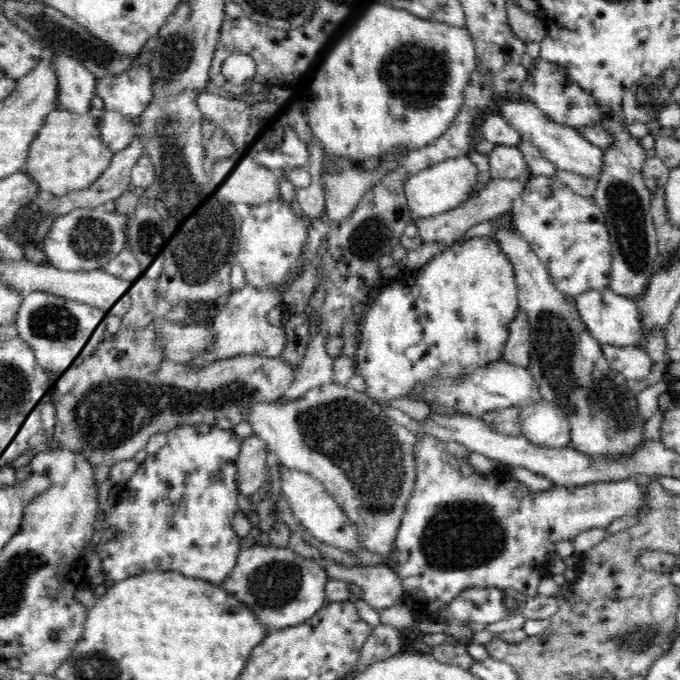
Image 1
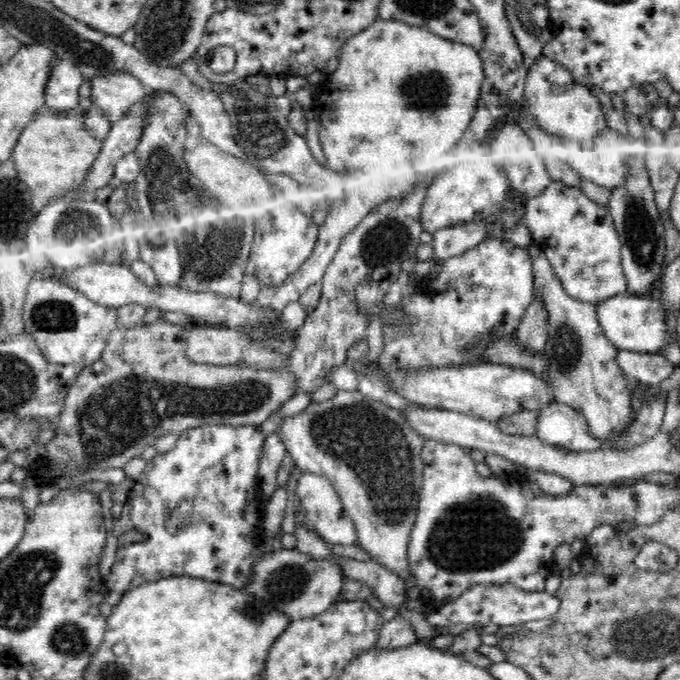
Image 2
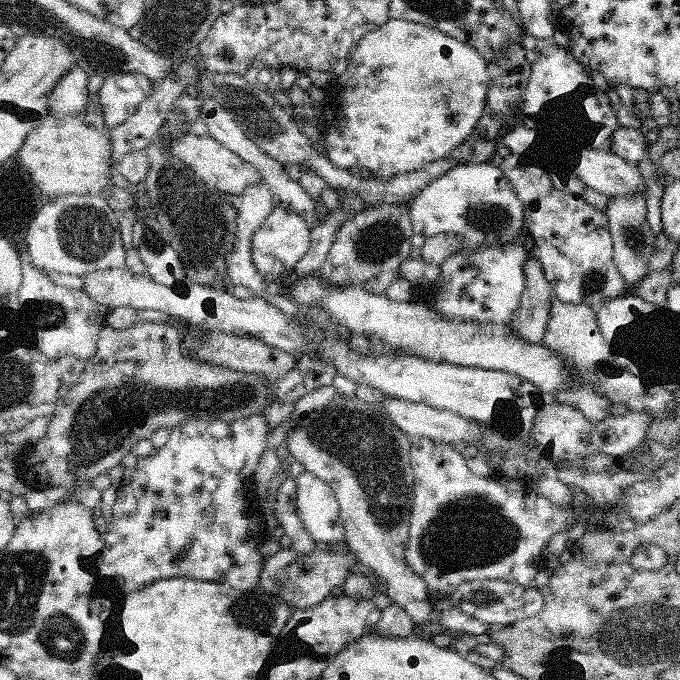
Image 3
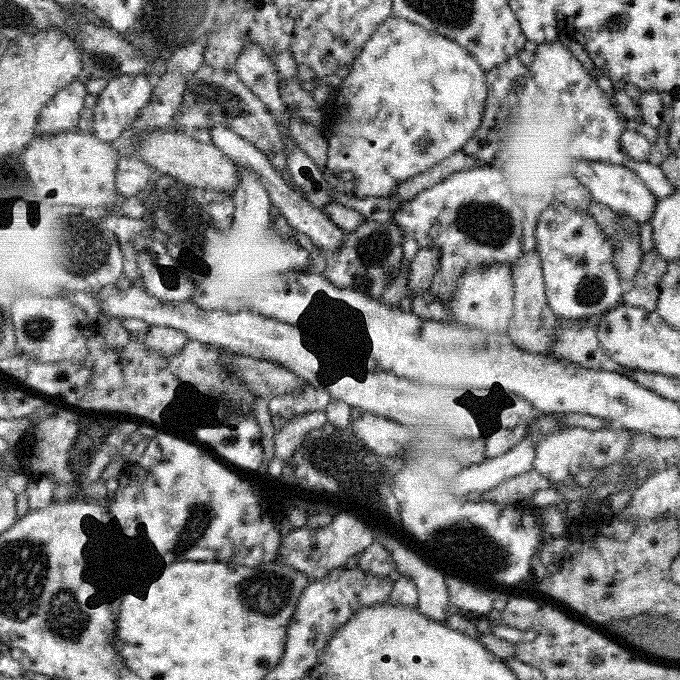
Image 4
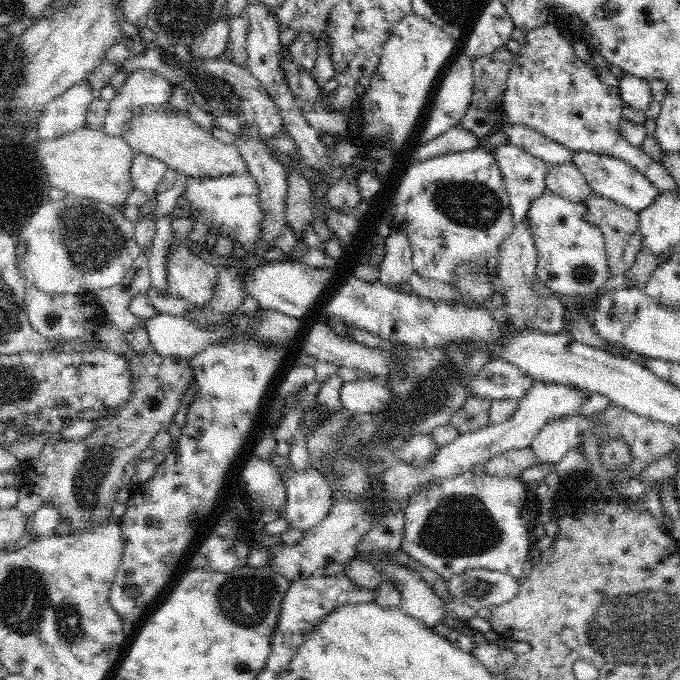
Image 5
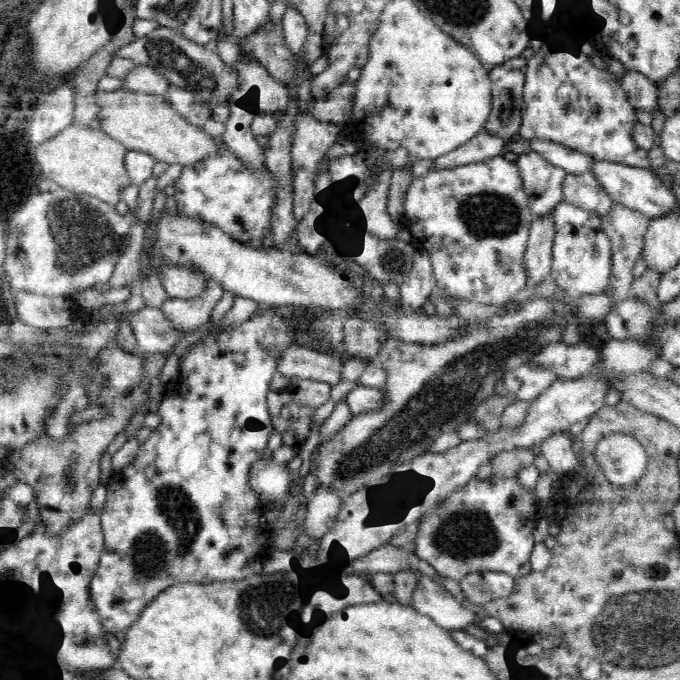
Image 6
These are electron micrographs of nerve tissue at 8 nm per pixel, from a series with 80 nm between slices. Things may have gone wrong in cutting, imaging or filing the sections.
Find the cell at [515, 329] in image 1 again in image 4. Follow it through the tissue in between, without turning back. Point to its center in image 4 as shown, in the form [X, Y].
[532, 328]

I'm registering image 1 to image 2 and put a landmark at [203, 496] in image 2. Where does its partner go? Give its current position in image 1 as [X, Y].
[192, 493]

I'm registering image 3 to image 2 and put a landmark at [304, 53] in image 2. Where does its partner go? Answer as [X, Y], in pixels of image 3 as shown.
[310, 52]

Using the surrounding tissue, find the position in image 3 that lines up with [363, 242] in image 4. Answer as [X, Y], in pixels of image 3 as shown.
[366, 234]

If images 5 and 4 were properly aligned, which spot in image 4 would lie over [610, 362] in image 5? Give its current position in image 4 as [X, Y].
[615, 380]

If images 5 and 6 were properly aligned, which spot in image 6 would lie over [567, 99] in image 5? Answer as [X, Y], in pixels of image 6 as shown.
[579, 106]

